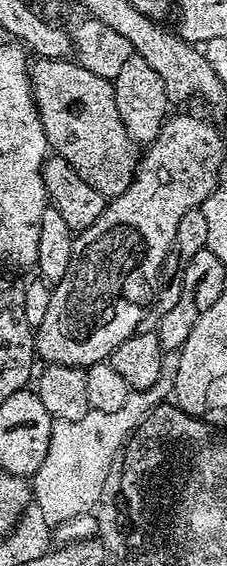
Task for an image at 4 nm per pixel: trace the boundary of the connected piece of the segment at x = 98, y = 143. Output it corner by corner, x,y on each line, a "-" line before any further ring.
35,58
29,66
29,77
31,94
35,98
35,107
41,120
41,128
47,137
48,147
58,157
69,160
69,164
73,164
73,172
77,172
77,176
81,176
85,184
97,188
97,192
101,192
104,198
110,200
125,193
135,178
141,150
129,136
129,132
125,132
125,124
121,124
112,79
97,76
75,60
67,58

